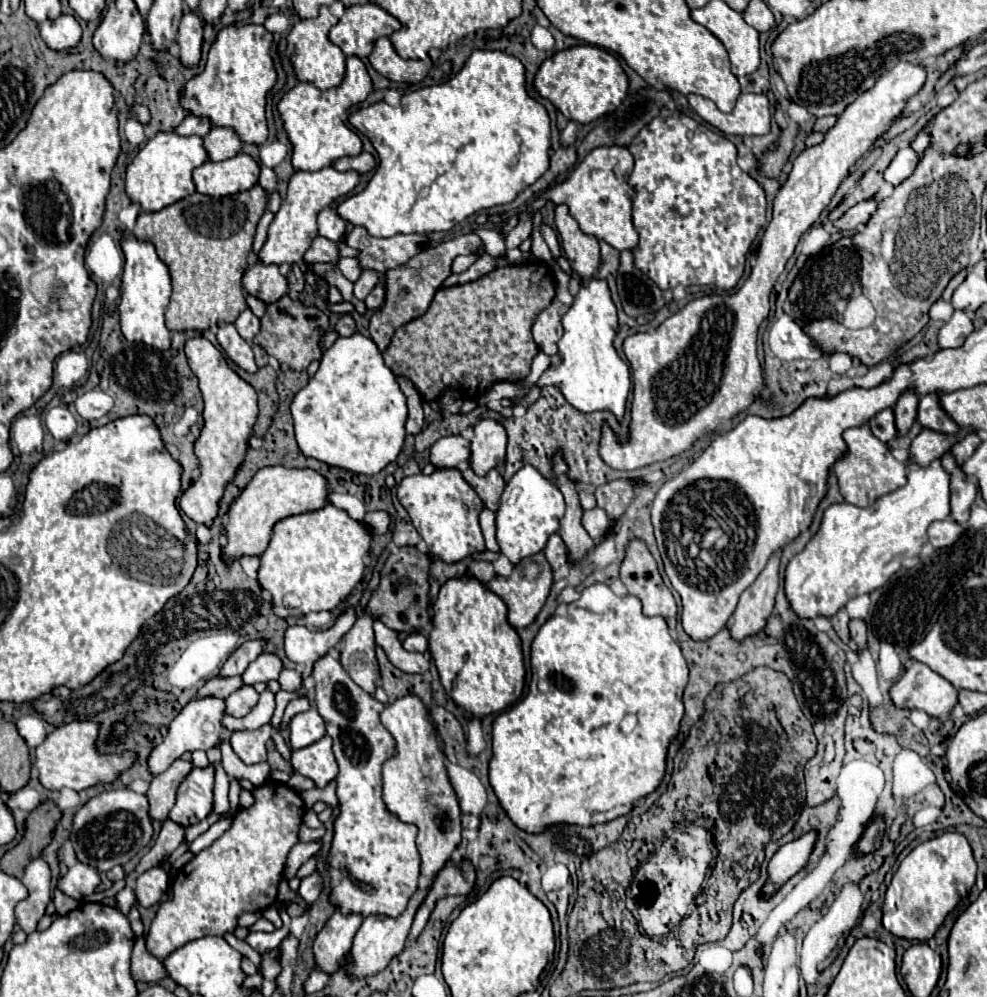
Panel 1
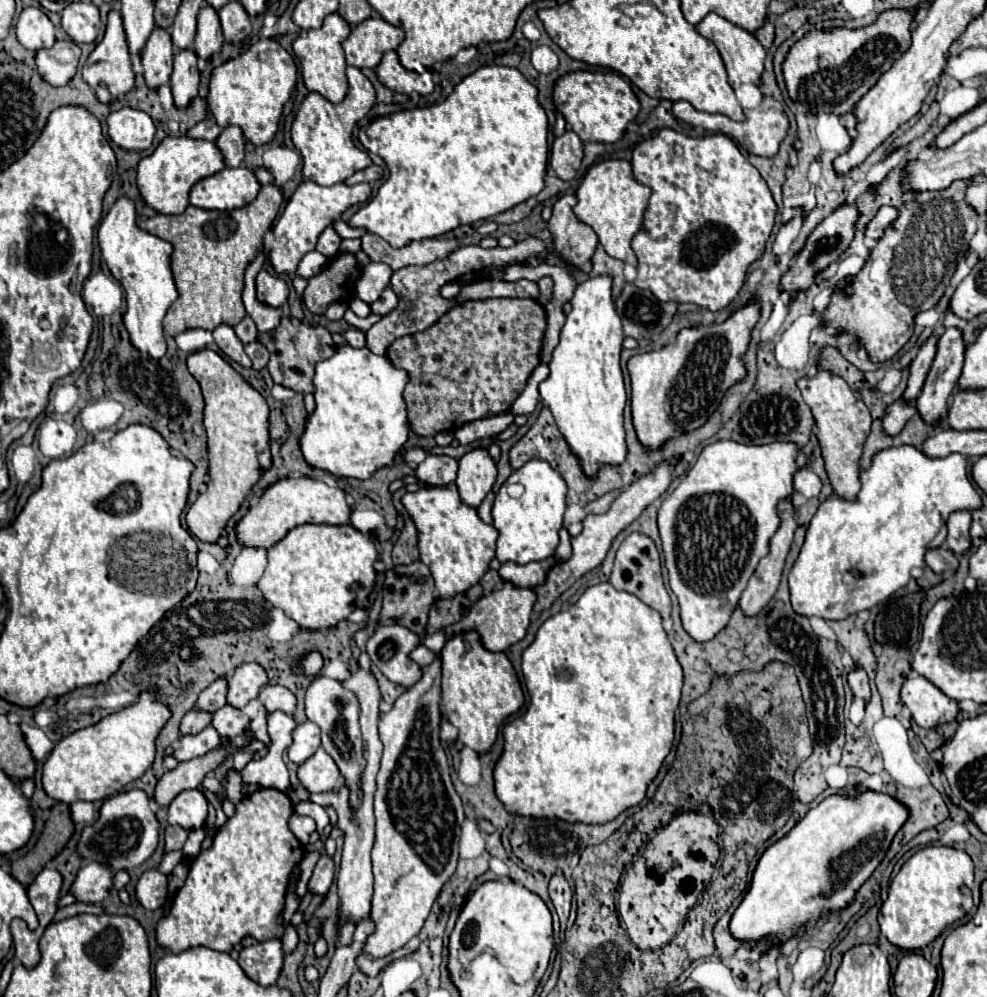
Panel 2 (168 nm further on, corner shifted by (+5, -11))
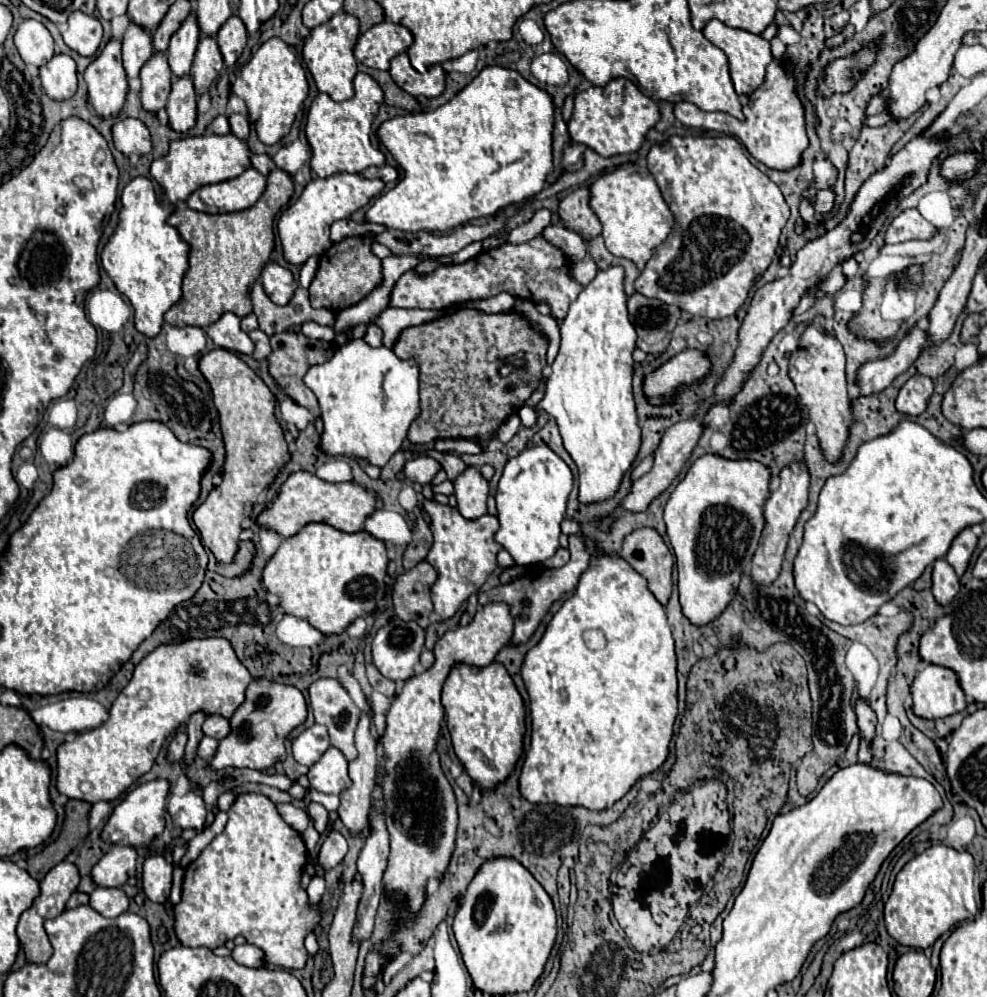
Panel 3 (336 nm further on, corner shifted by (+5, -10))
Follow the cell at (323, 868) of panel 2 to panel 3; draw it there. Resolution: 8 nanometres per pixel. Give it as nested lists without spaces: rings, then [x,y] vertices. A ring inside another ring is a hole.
[[[333,830],[325,836],[319,856],[317,856],[317,862],[323,870],[331,870],[343,860],[345,854],[347,854],[347,840],[339,832]]]

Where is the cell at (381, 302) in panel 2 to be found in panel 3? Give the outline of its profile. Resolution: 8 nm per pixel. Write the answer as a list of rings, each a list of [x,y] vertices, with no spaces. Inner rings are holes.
[[[541,236],[525,242],[525,244],[503,244],[499,248],[483,250],[475,258],[463,264],[441,266],[429,276],[417,276],[413,270],[405,272],[389,298],[389,306],[393,308],[425,308],[425,310],[445,310],[451,304],[465,300],[481,300],[491,298],[499,292],[511,292],[521,298],[529,298],[533,302],[547,302],[551,306],[553,318],[563,320],[571,302],[579,296],[583,286],[579,286],[569,276],[571,262],[551,246]]]

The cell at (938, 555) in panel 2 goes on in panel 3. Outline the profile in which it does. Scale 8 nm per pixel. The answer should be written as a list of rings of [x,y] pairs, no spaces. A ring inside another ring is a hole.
[[[945,558],[935,560],[933,564],[933,594],[939,604],[949,604],[959,592],[959,576],[947,564]]]

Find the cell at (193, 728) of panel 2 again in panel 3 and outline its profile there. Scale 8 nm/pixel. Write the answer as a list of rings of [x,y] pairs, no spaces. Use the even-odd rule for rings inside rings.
[[[181,730],[181,732],[177,732],[175,738],[171,740],[167,758],[169,758],[169,760],[181,760],[181,756],[183,756],[183,752],[185,752],[185,746],[187,746],[187,732]]]

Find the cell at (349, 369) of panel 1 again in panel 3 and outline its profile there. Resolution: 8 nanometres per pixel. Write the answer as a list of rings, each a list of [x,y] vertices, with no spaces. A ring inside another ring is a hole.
[[[361,338],[339,348],[329,362],[311,366],[303,380],[319,400],[325,424],[319,448],[329,456],[367,460],[383,468],[401,448],[411,422],[419,414],[417,364],[397,358],[385,346],[371,348]]]

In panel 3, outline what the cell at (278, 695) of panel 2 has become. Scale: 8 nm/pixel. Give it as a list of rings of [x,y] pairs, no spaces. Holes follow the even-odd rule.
[[[253,680],[247,688],[245,702],[231,716],[231,732],[219,742],[215,756],[207,762],[207,770],[253,768],[263,770],[283,760],[285,736],[307,718],[307,704],[295,686],[285,686],[269,680]]]

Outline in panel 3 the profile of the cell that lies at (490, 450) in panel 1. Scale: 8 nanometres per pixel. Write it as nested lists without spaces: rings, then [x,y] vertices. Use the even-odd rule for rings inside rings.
[[[467,466],[465,472],[455,478],[455,496],[457,508],[465,518],[479,518],[487,512],[489,482],[477,466]]]

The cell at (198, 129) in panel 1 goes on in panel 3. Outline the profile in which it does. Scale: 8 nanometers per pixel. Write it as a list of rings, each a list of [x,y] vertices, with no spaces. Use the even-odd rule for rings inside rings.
[[[217,116],[207,128],[209,128],[213,134],[229,134],[229,130],[231,130],[225,116]]]

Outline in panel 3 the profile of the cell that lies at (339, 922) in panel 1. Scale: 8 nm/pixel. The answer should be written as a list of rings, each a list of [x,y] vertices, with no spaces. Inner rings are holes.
[[[367,710],[361,712],[361,720],[357,724],[357,732],[355,732],[355,746],[357,746],[357,752],[359,756],[349,762],[349,778],[351,778],[351,788],[343,790],[339,794],[339,800],[341,800],[341,806],[339,806],[339,818],[341,822],[349,828],[349,830],[355,830],[355,832],[361,832],[369,826],[369,812],[371,812],[371,794],[373,794],[373,788],[375,788],[375,780],[377,780],[377,766],[379,766],[379,756],[377,756],[377,738],[373,736],[371,732],[371,714]]]

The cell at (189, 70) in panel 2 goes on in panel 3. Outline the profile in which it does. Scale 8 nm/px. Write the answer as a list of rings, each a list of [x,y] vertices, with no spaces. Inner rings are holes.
[[[189,74],[173,78],[173,88],[167,102],[167,114],[169,114],[171,128],[179,132],[185,132],[195,126],[197,94],[195,94],[195,86]]]

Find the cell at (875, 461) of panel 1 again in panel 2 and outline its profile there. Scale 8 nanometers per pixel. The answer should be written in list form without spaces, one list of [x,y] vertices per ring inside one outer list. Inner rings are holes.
[[[819,369],[811,377],[801,377],[797,381],[797,387],[805,399],[805,403],[811,407],[815,425],[817,425],[817,439],[821,447],[821,455],[825,461],[827,475],[831,479],[833,491],[843,499],[855,499],[855,495],[861,489],[859,483],[859,457],[863,453],[863,443],[871,429],[871,415],[863,401],[857,401],[855,393],[849,389],[843,377]]]

